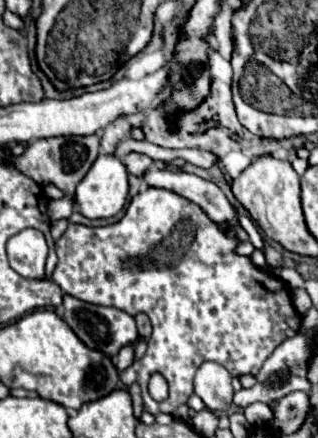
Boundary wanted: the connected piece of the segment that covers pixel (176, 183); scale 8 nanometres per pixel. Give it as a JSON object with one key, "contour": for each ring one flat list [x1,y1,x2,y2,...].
{"contour":[[151,167,151,169,143,175,143,179,145,179,145,183,151,185,151,187,163,187,163,189,169,189,169,191,173,191,173,193,177,193,177,195,189,199,191,203,197,203,197,205,209,215,209,219,213,219,213,221,221,227,221,231,225,231,225,235,233,235,233,239,237,239,239,243,249,241,247,231,239,225,239,219,237,219,235,209,231,207,231,203,227,201,225,193,223,193,215,183,205,181,205,179,197,177,197,175,183,173,183,171,165,171,165,169,157,169,157,167]]}

